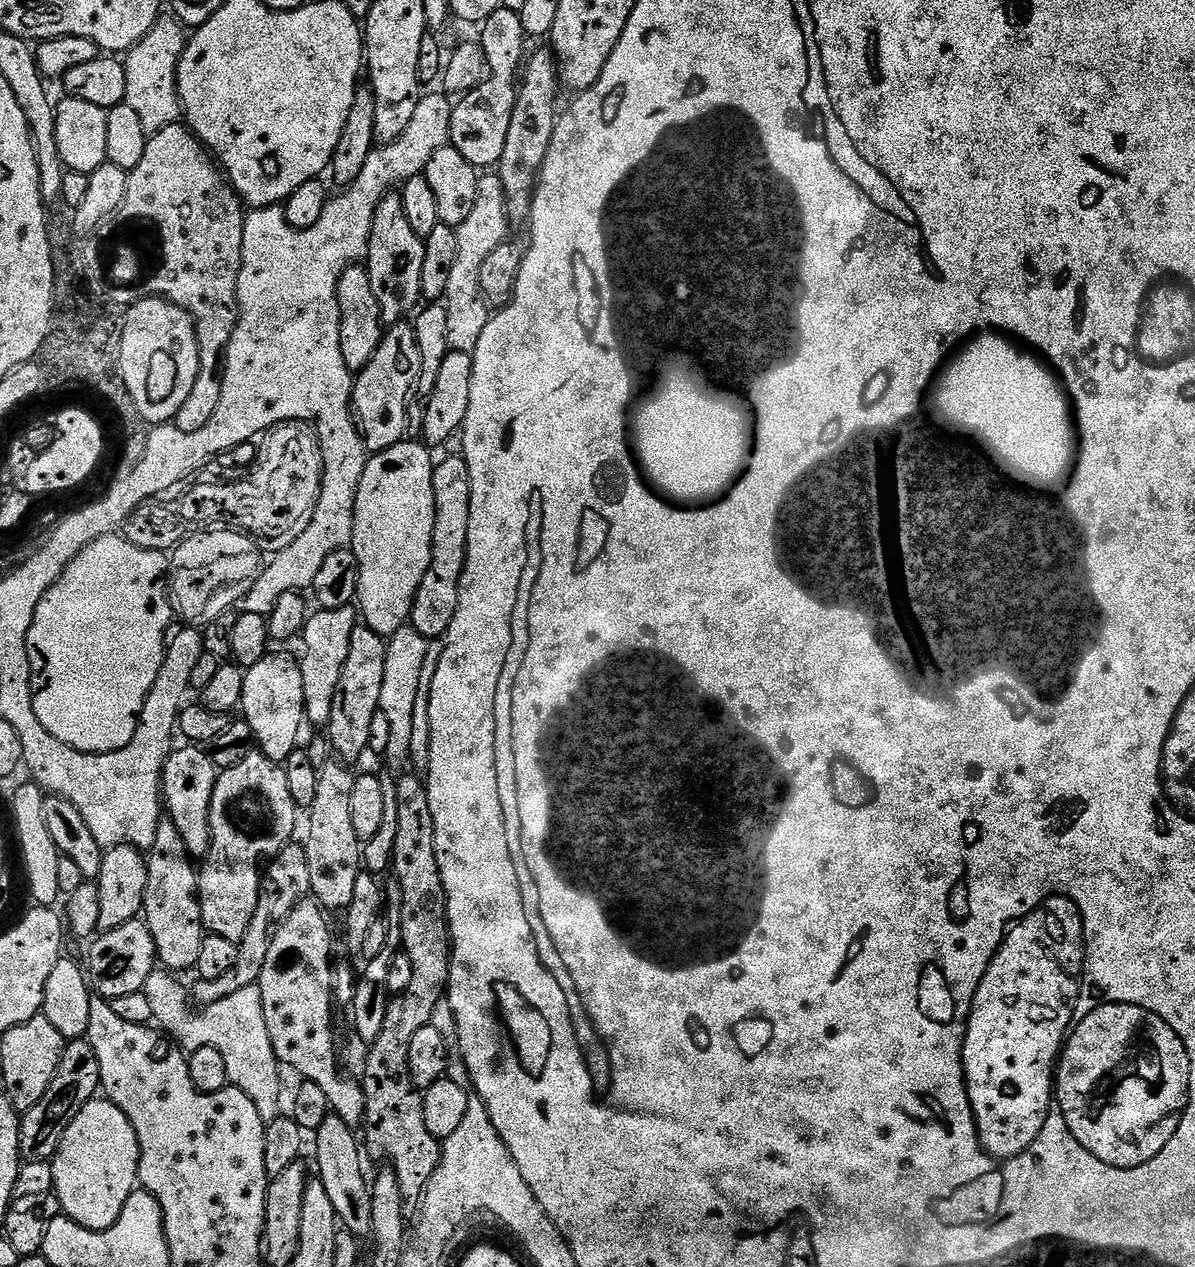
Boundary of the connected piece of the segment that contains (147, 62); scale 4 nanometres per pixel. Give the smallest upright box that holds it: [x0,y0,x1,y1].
[123,18,186,134]

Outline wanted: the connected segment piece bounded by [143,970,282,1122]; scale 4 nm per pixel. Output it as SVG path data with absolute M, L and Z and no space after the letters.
M157 970L146 978L144 993L150 1001L153 1021L165 1033L172 1032L176 1040L184 1040L183 1047L191 1050L202 1046L214 1046L220 1051L226 1062L228 1083L233 1088L242 1090L258 1114L265 1121L275 1120L281 1115L280 1108L280 1072L282 1065L276 1059L274 1046L270 1042L270 1030L266 1030L266 1014L262 1010L262 994L259 984L242 986L230 998L222 998L213 1004L203 1005L192 1016L193 1005L190 1003L190 992L176 980L177 977L168 970Z

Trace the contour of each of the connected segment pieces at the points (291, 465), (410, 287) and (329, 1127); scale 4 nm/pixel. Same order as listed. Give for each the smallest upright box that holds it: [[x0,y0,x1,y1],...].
[[172,420,324,554],[366,191,425,325],[314,1114,374,1238]]

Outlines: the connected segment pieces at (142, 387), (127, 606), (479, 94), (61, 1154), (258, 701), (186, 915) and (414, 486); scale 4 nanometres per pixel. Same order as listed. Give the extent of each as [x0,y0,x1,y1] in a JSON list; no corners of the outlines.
[[120,297,200,426],[26,536,174,754],[449,7,525,169],[51,1098,140,1232],[241,652,305,763],[142,818,206,974],[351,438,434,638]]

